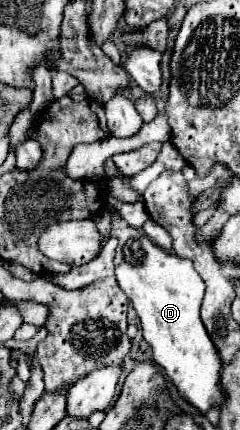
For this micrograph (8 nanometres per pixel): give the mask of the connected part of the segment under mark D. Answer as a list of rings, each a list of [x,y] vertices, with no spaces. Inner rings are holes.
[[[143,238],[143,244],[129,244],[127,248],[125,246],[127,244],[123,244],[123,262],[115,264],[115,276],[141,320],[141,332],[153,350],[153,360],[177,386],[179,394],[203,414],[211,406],[221,406],[221,362],[199,318],[199,308],[205,292],[203,280],[199,278],[191,262],[159,248],[149,238]]]

